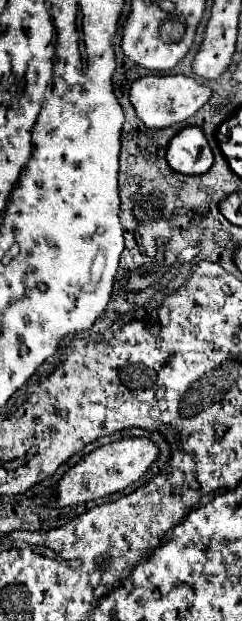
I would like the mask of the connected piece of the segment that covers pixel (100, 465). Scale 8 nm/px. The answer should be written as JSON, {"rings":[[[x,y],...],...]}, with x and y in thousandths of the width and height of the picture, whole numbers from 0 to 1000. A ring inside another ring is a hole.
{"rings":[[[599,702],[517,705],[517,709],[434,715],[417,721],[393,721],[335,744],[285,754],[269,767],[244,773],[227,815],[293,815],[318,808],[368,808],[393,802],[450,799],[467,792],[500,792],[533,779],[566,776],[632,750],[632,744],[649,744],[649,738],[657,738],[657,718]]]}

